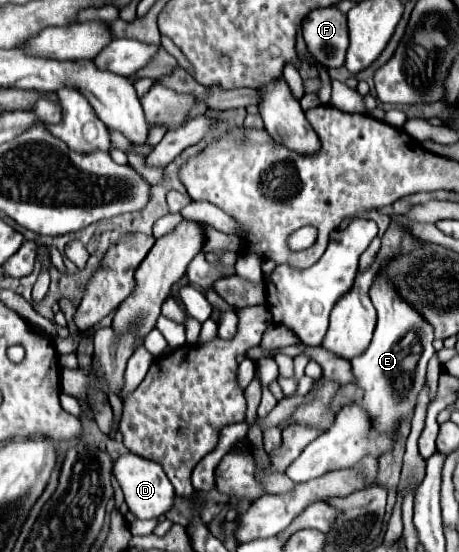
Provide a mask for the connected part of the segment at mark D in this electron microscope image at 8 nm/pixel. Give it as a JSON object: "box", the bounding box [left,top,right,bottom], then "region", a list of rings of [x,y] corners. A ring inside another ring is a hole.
{"box":[113,453,175,519],"region":[[[127,453],[127,455],[121,455],[115,461],[113,473],[115,473],[115,477],[117,477],[117,481],[119,481],[121,489],[123,489],[125,503],[127,503],[129,511],[137,519],[159,519],[173,507],[175,489],[171,485],[171,481],[167,479],[161,465],[157,465],[157,463],[149,461],[149,459],[137,457],[135,453]]]}

